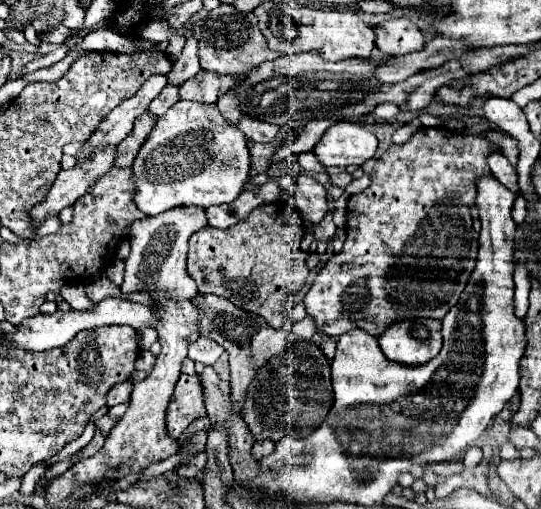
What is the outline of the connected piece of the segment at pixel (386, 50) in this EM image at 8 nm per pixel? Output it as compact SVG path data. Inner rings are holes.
M389 19L383 25L375 27L375 45L383 55L407 55L417 49L423 49L425 37L419 27L409 19Z

